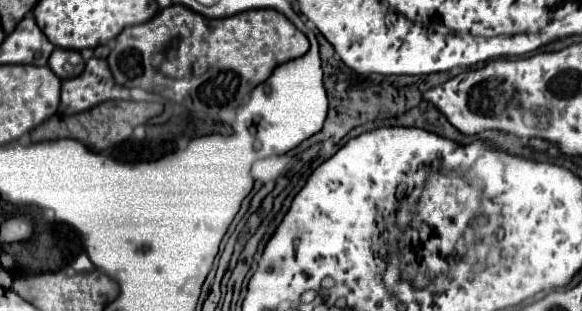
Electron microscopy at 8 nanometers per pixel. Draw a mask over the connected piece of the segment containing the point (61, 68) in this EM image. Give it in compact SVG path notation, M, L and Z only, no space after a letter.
M54 49L48 59L48 67L64 81L80 75L84 71L84 59L80 51L74 49Z

